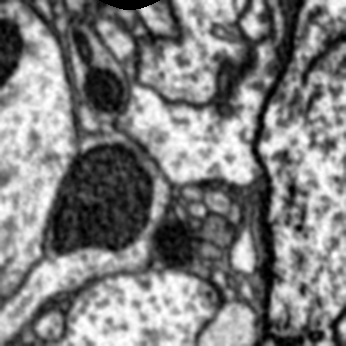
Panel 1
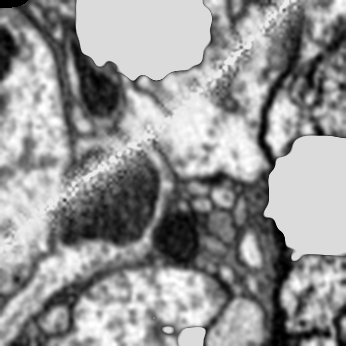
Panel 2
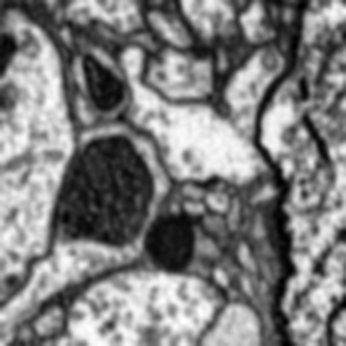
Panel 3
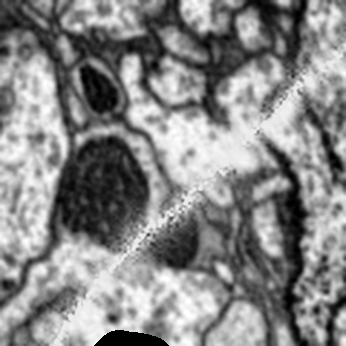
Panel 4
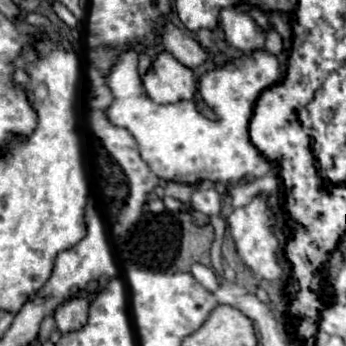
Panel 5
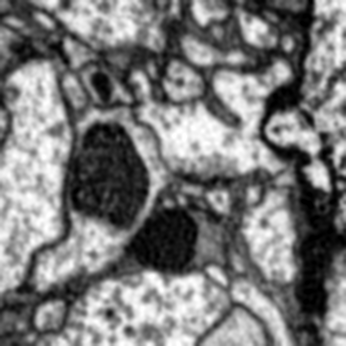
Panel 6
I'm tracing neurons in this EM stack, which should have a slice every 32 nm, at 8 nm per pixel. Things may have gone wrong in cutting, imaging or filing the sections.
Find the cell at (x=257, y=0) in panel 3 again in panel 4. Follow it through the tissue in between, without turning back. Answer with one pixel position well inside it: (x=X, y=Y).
(x=252, y=32)

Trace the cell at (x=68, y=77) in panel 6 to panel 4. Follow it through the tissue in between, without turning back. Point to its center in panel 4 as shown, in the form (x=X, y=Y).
(x=77, y=112)

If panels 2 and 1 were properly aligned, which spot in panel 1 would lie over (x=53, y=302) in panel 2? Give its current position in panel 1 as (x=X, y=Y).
(x=47, y=306)

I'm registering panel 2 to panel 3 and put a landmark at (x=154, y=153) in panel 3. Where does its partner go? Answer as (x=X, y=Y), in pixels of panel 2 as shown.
(x=157, y=145)

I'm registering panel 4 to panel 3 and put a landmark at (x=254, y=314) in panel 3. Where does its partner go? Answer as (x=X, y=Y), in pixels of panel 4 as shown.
(x=258, y=310)

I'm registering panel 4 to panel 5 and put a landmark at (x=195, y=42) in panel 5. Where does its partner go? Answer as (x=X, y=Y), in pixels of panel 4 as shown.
(x=203, y=45)

